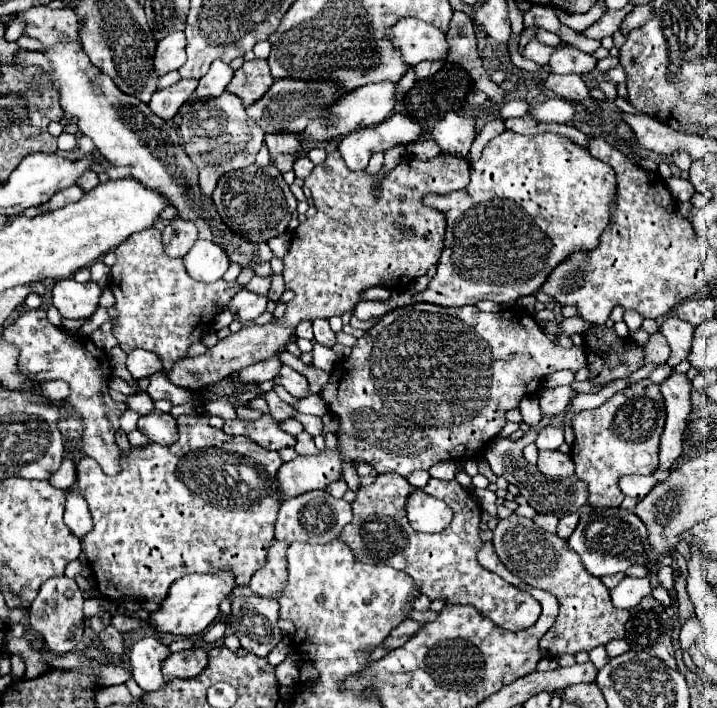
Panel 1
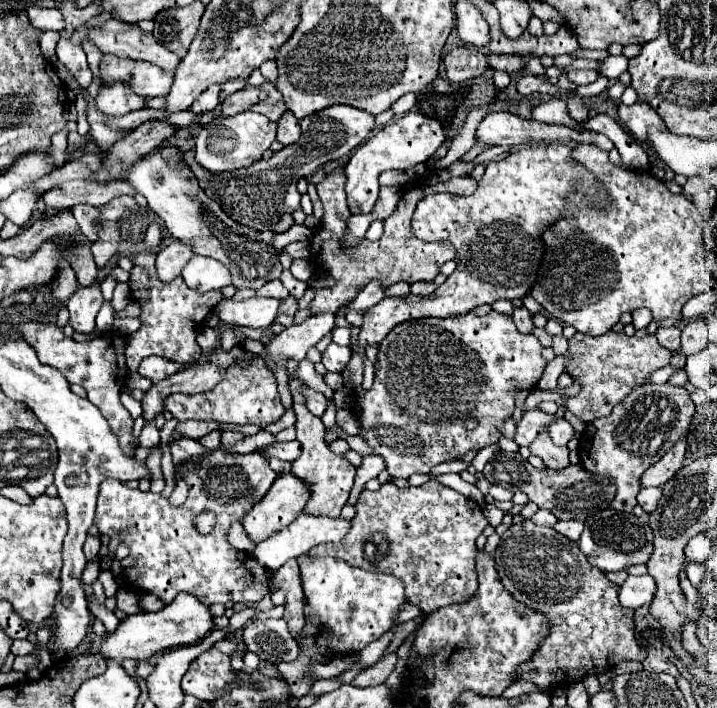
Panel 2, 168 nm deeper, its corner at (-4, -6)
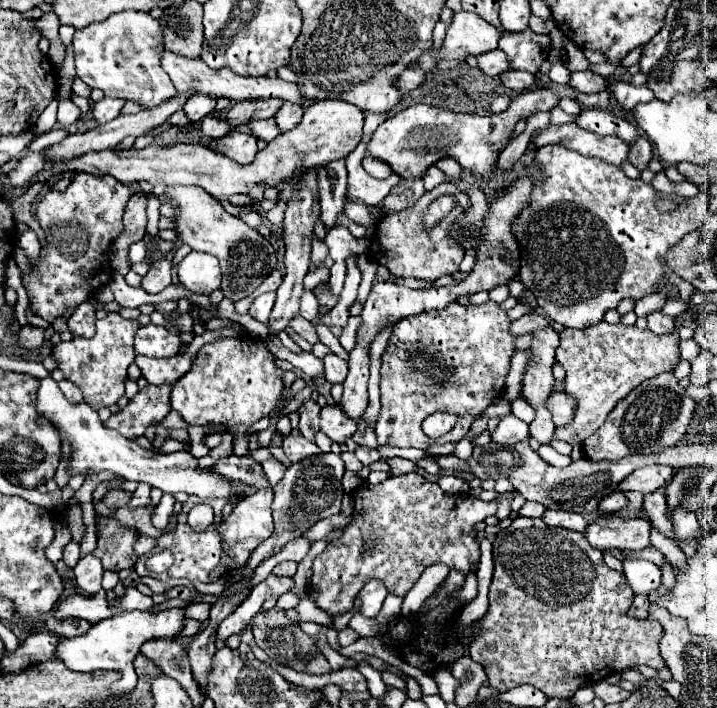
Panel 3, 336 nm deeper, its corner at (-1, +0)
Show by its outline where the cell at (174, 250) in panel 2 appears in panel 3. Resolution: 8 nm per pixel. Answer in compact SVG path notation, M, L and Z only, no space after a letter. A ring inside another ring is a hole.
M159 258L155 260L155 264L151 266L149 274L143 278L143 290L149 294L157 294L163 288L167 288L171 284L171 262L167 258Z

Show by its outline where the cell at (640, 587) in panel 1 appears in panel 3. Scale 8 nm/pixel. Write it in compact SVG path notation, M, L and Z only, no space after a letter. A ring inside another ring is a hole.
M623 560L623 574L635 594L647 594L661 584L661 568L649 560Z

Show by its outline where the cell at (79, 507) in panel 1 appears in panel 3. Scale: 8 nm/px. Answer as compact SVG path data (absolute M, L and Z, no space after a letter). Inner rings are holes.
M87 554L77 562L73 568L77 586L87 594L97 594L101 590L101 578L103 578L103 566L101 560L97 560L93 554Z

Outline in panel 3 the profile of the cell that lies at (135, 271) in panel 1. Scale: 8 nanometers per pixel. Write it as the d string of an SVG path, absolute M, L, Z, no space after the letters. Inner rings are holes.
M143 326L135 334L135 350L137 354L143 356L153 356L153 358L165 358L165 356L175 356L183 342L179 340L179 334L167 332L163 326Z

